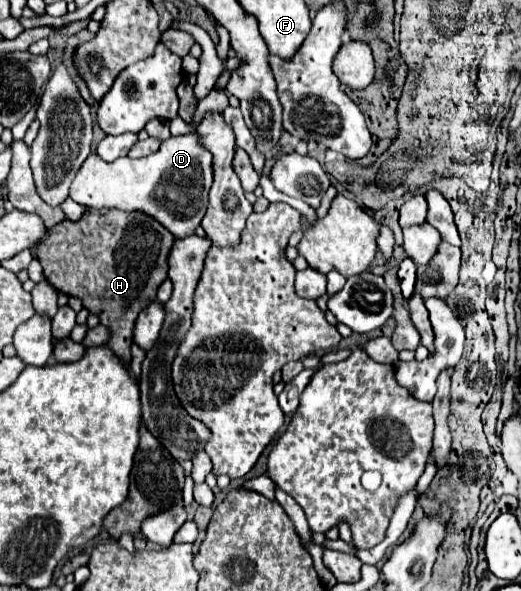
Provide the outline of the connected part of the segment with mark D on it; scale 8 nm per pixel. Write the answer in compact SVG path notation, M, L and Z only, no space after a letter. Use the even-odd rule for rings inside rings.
M189 133L169 137L161 143L159 151L139 159L119 157L109 163L97 153L91 153L71 183L71 199L91 209L145 211L165 225L177 239L185 239L195 233L195 227L203 219L211 183L213 155L203 147L199 133ZM143 165L147 167L143 169Z

